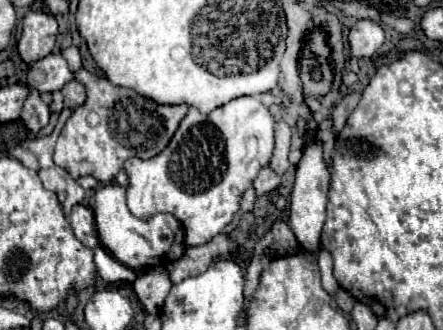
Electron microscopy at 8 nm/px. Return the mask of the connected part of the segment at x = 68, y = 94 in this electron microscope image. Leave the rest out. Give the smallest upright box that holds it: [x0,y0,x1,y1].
[62,80,86,110]

